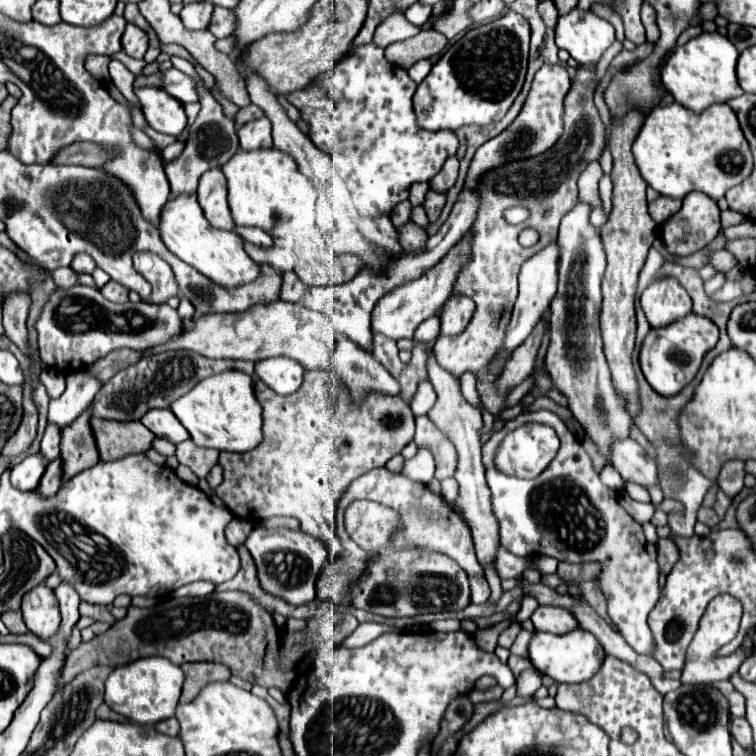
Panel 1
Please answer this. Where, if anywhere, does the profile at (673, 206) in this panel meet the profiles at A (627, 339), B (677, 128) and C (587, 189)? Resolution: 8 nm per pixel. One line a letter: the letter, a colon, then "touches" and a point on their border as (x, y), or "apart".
A: touches (651, 216)
B: touches (671, 196)
C: apart

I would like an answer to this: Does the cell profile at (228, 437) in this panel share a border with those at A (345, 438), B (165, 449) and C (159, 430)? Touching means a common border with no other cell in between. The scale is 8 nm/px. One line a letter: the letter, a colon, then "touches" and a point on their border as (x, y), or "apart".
A: touches (261, 426)
B: apart
C: touches (180, 422)

